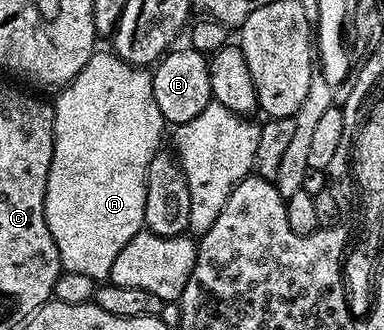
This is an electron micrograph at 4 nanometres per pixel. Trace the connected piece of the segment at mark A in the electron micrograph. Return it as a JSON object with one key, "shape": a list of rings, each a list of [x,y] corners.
{"shape":[[[94,50],[93,55],[79,69],[77,76],[60,88],[57,103],[52,104],[53,109],[53,156],[51,157],[51,169],[47,177],[47,189],[45,190],[45,220],[47,229],[51,237],[55,237],[55,249],[59,249],[61,266],[65,271],[71,273],[81,273],[96,281],[108,280],[111,273],[111,265],[115,265],[115,257],[119,257],[119,252],[135,233],[139,233],[145,226],[145,206],[147,205],[147,169],[151,161],[157,156],[158,151],[162,150],[161,134],[167,130],[167,124],[163,113],[159,113],[159,105],[155,102],[155,89],[153,88],[152,74],[145,67],[135,67],[123,60],[112,50]]]}

